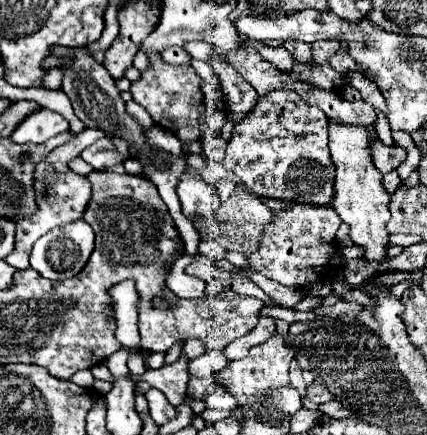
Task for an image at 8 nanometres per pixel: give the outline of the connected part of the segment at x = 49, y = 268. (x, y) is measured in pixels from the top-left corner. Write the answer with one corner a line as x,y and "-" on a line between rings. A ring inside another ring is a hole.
80,219
80,221
76,221
74,225
64,225
64,227
60,227
60,229
52,229
52,231
46,233
44,237
40,237
40,239
34,243
34,249
32,249
30,267
36,269
42,277
46,277
46,279
52,281
72,278
74,275
78,275
84,268
94,247
94,231
84,219
-
72,251
76,251
76,255
78,255
76,259
72,259
-
70,263
74,266
68,269
-
64,267
66,267
67,270
64,270

